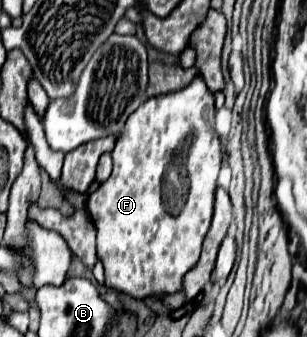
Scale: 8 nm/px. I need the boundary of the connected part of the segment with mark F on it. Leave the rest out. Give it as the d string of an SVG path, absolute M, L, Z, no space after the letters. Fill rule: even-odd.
M197 76L187 88L179 90L179 94L163 94L163 98L149 98L147 102L143 102L139 106L139 110L135 110L135 114L131 114L131 118L127 120L123 134L119 136L111 156L113 156L111 176L99 186L99 190L89 194L89 198L87 198L87 212L91 214L93 224L97 228L97 258L101 260L101 264L105 268L105 286L115 288L119 292L125 292L125 294L133 296L135 300L143 300L151 294L177 294L183 290L185 274L197 266L203 238L211 226L217 176L219 176L221 160L223 160L223 150L219 144L219 136L215 132L215 100L213 100L213 94L209 94L201 76Z

